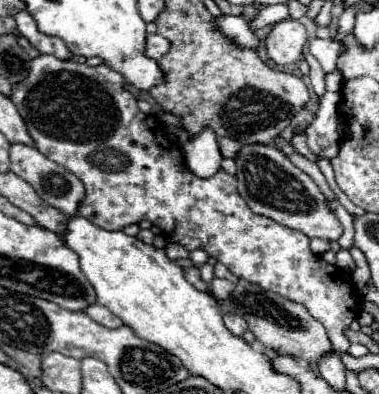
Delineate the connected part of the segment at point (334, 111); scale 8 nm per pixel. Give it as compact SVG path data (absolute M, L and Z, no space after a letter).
M332 71L326 75L326 93L320 99L320 109L312 123L308 123L302 131L306 137L308 149L316 157L324 157L332 161L340 149L340 137L336 131L338 117L340 117L340 103L342 103L342 83L344 77L340 71Z

